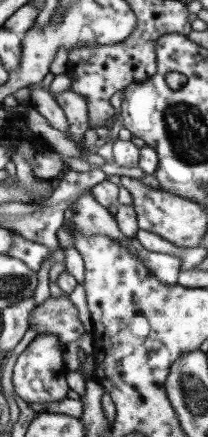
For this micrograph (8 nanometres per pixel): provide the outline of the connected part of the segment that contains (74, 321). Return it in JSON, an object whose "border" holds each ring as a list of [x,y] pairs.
{"border":[[[68,293],[62,297],[48,297],[42,305],[34,307],[29,318],[29,324],[35,324],[37,334],[51,334],[59,338],[65,345],[69,342],[74,342],[81,337],[85,332],[84,325],[80,319],[78,319],[78,309],[70,299],[68,298]]]}

